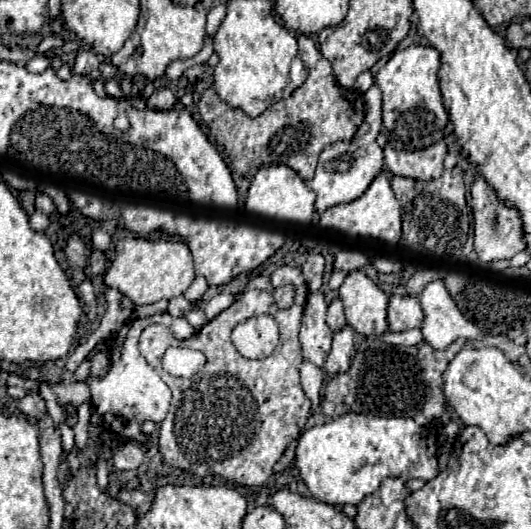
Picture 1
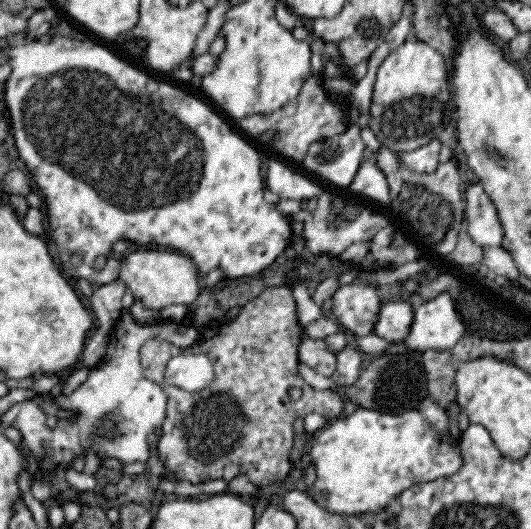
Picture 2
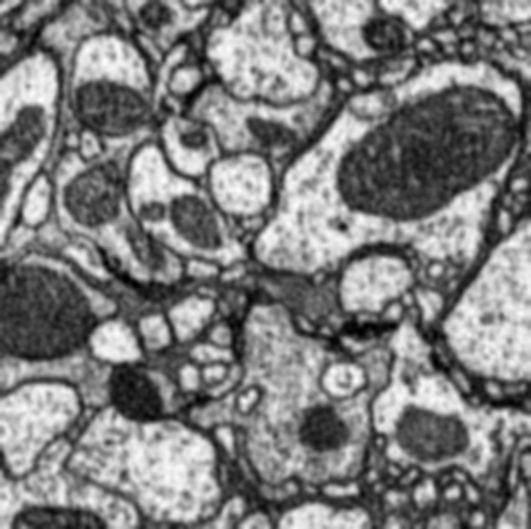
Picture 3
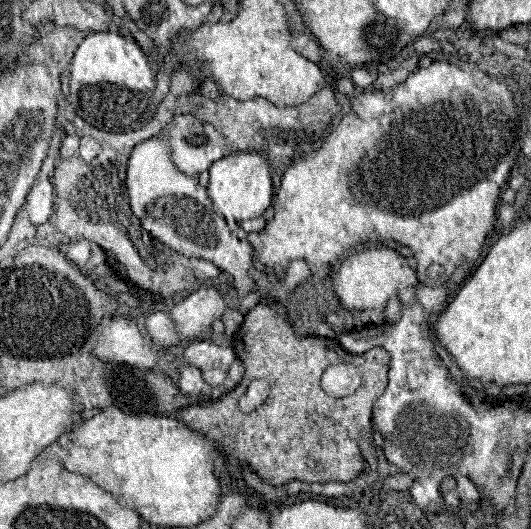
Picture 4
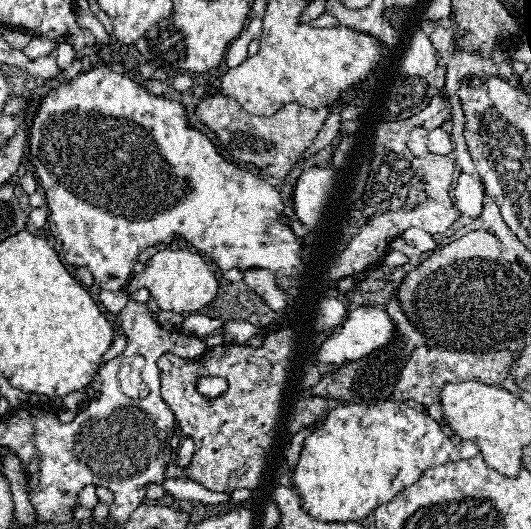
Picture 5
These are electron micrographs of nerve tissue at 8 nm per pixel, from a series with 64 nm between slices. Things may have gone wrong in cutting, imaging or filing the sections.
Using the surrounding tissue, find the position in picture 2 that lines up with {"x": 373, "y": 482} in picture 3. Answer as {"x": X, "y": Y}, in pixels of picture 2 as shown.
{"x": 160, "y": 478}

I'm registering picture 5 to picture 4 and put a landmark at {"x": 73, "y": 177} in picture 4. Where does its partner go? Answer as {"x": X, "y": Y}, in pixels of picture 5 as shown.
{"x": 434, "y": 169}

